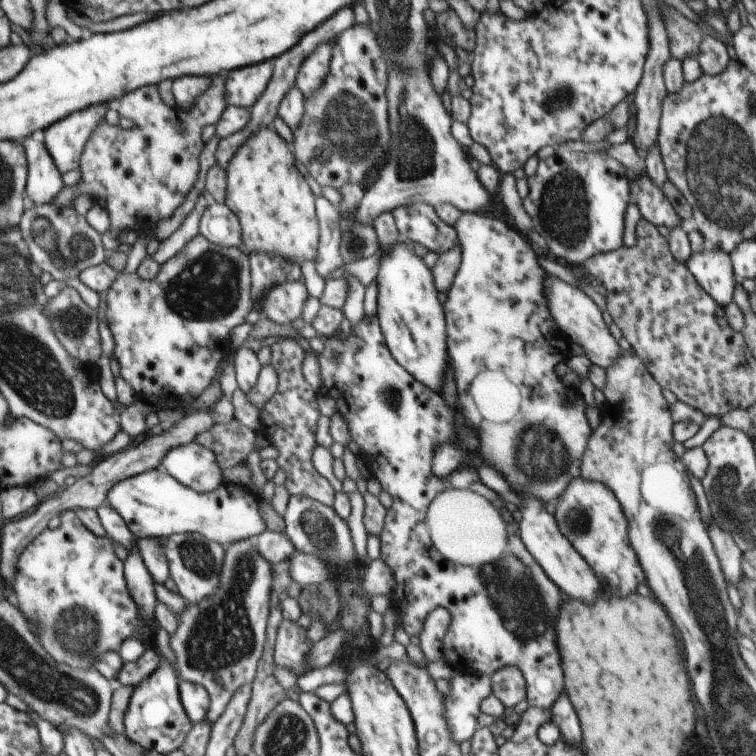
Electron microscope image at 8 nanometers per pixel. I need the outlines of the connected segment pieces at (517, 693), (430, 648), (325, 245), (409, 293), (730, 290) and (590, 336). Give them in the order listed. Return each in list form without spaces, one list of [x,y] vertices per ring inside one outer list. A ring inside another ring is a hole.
[[[508,665],[492,672],[490,677],[492,694],[499,698],[506,708],[512,708],[527,698],[527,682],[516,665]]]
[[[444,607],[425,611],[425,622],[418,630],[418,638],[425,658],[436,662],[443,658],[443,638],[451,623],[451,614]]]
[[[315,197],[315,211],[319,224],[319,242],[315,256],[316,270],[328,280],[340,273],[345,262],[340,252],[341,214],[325,197]]]
[[[400,241],[384,250],[376,280],[379,286],[376,316],[394,360],[425,387],[437,393],[442,391],[451,366],[445,312],[438,299],[432,271],[407,242]]]
[[[706,249],[701,253],[692,252],[686,264],[688,270],[692,272],[698,284],[721,306],[726,307],[733,301],[733,294],[737,285],[733,264],[728,253],[720,249]]]
[[[547,274],[545,279],[545,295],[557,328],[572,343],[581,347],[591,364],[597,364],[605,369],[616,364],[624,351],[620,349],[618,341],[612,337],[609,326],[603,322],[602,311],[590,296],[586,296],[580,288],[571,287],[550,274]]]

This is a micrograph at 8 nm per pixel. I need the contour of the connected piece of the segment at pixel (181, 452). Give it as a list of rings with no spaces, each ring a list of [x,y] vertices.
[[[195,440],[170,449],[160,468],[184,486],[202,494],[212,492],[225,484],[224,470],[218,464],[215,452]]]

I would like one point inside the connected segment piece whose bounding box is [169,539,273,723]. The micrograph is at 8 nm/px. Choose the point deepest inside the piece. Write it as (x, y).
(218, 642)

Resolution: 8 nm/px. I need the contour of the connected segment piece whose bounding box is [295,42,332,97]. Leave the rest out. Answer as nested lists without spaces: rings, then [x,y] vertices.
[[[325,42],[319,44],[309,54],[300,65],[295,80],[295,85],[302,91],[305,97],[309,97],[320,88],[324,76],[328,72],[331,55],[331,43]]]

